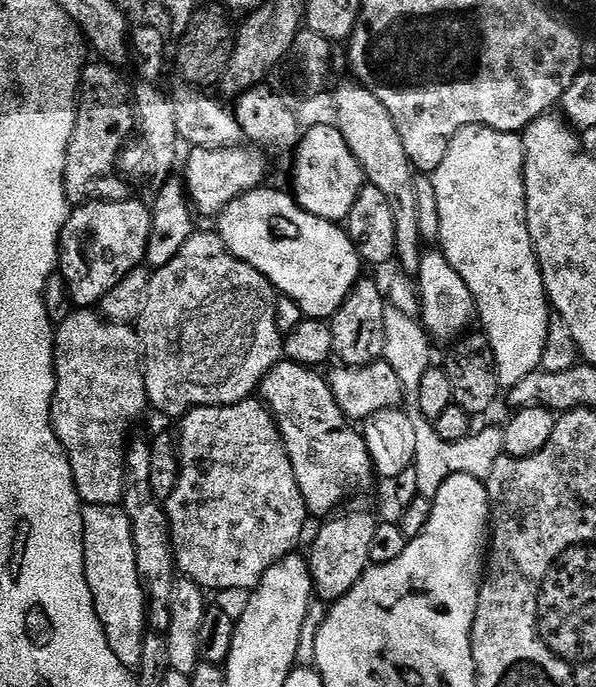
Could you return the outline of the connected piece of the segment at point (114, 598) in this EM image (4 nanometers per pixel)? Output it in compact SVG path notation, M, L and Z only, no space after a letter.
M90 504L85 505L81 512L84 530L84 582L92 591L92 600L96 604L96 616L100 619L100 625L104 627L110 650L123 662L125 668L132 670L140 663L140 653L144 647L146 635L146 593L137 572L137 560L134 558L132 524L123 509L116 506Z

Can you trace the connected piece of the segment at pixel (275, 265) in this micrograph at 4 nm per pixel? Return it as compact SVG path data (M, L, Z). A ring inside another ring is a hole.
M261 186L246 192L226 205L218 217L218 239L231 256L236 256L243 264L259 272L273 289L277 288L282 295L289 296L304 311L307 319L327 321L351 294L356 281L361 279L361 258L347 231L339 223L319 220L309 212L303 212L291 195L276 194L268 187Z

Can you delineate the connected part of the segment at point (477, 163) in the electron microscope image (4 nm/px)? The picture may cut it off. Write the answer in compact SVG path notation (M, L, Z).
M464 128L456 133L448 142L448 149L442 158L442 162L431 173L430 188L437 198L438 208L438 226L440 227L440 236L438 239L438 248L448 264L457 272L459 278L466 286L466 290L472 296L475 315L479 318L480 324L484 327L484 336L488 339L488 344L492 347L490 351L490 360L494 365L494 375L496 383L501 389L507 390L513 388L522 378L526 378L531 372L537 371L541 367L546 343L549 341L550 332L548 332L548 316L550 317L550 305L544 294L544 279L540 273L540 265L536 262L536 253L532 250L532 240L528 237L528 225L524 214L524 153L522 144L515 135L505 134L503 132L494 132L491 128Z

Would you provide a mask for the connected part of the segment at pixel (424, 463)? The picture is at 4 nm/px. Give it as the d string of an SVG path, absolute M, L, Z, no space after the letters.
M418 412L410 414L410 426L414 440L412 475L416 484L415 493L429 500L436 496L446 477L460 472L484 480L501 459L503 444L498 432L473 433L460 441L444 440L439 438L433 423Z

